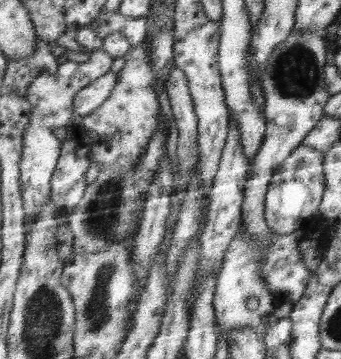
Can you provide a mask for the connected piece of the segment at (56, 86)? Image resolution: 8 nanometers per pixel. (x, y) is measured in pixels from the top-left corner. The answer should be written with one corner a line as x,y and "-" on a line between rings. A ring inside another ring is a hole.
104,47
90,51
90,54
89,60
82,63
66,60
60,64
60,69
56,73
44,71
29,90
29,101
33,103
34,111
29,131
25,135
25,155
22,161
21,177
26,212
29,217
26,221
27,229
32,229
36,220
40,218
42,208
46,208
46,204
50,203
50,198
53,198
53,179
58,171
63,145
62,139
56,137
54,129
70,125
70,121
76,116
74,111
76,97
100,77
112,72
113,65
116,63
115,57
111,56

